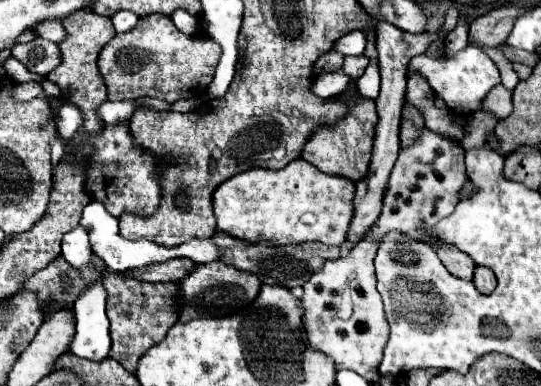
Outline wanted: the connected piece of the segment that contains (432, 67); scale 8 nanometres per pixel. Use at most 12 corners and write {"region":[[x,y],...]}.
{"region":[[468,45],[410,61],[455,115],[480,109],[500,83],[494,61]]}

